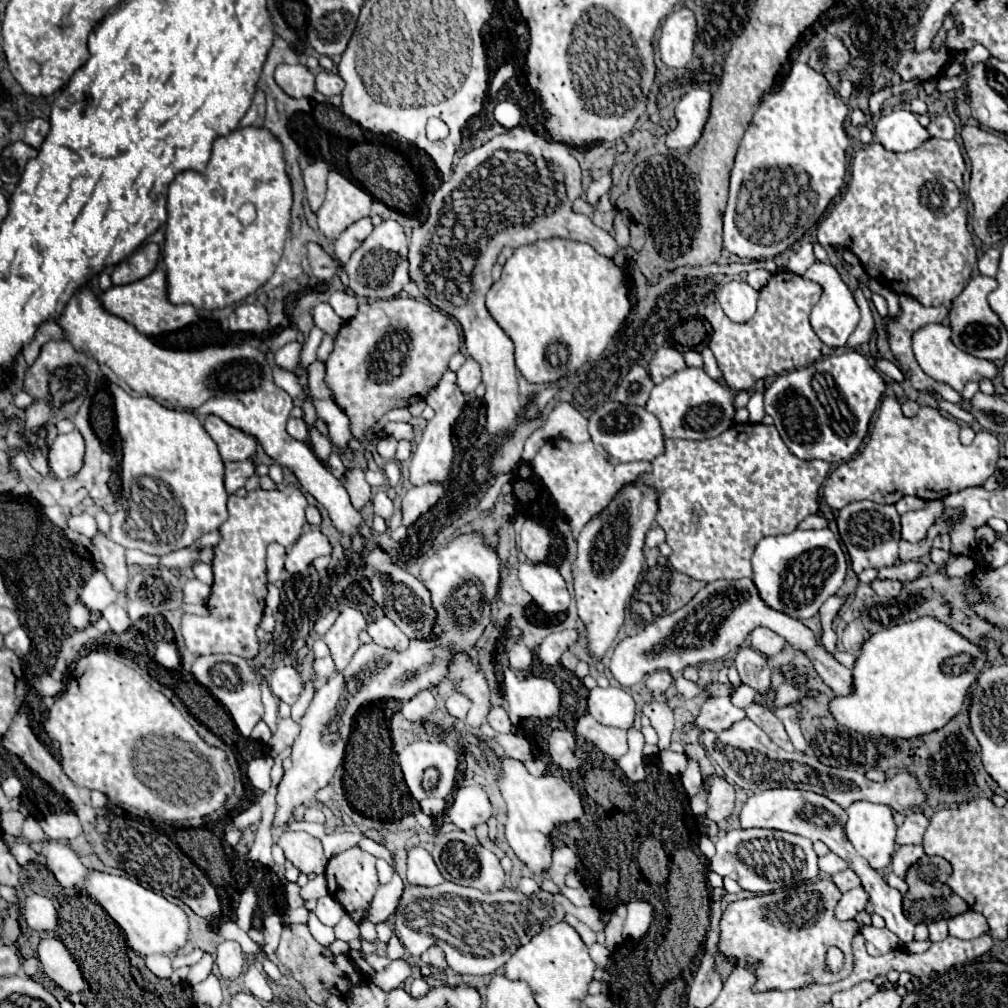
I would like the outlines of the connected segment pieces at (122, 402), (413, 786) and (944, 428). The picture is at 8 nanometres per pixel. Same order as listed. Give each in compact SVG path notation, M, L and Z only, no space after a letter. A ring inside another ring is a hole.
M112 386L112 394L114 394L114 410L116 410L116 428L118 434L122 438L122 506L126 510L126 518L124 522L112 522L112 530L110 530L110 538L118 544L122 544L124 548L138 548L146 554L156 554L156 556L164 556L172 550L180 550L190 546L194 540L198 540L200 536L204 536L210 530L220 528L226 518L226 500L228 500L228 492L224 488L224 462L220 458L220 452L214 444L214 440L208 436L208 432L204 430L204 426L200 424L200 420L192 414L192 412L182 412L182 410L170 410L160 406L156 400L148 398L148 396L130 396L126 394L120 386Z
M418 740L408 744L400 752L400 766L404 780L410 788L410 794L416 800L422 800L426 796L440 796L446 798L454 788L454 776L458 766L458 754L452 746L448 746L442 740ZM434 766L440 772L438 786L434 790L422 788L422 774L426 768Z
M884 396L868 444L850 460L842 462L824 482L822 498L826 506L840 510L858 500L896 504L904 496L938 500L970 486L982 486L996 470L1000 442L992 432L982 430L976 434L972 444L964 446L958 434L960 426L942 416L938 408L920 406L914 418L906 418L898 398Z

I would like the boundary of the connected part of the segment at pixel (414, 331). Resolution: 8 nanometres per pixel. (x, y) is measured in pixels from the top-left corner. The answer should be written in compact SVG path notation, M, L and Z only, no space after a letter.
M394 296L388 300L364 302L358 306L354 318L350 318L338 332L334 350L326 362L326 384L332 388L336 404L350 418L354 438L364 440L364 432L392 410L394 400L406 400L406 404L422 400L448 370L450 358L460 350L460 328L458 322L432 306L410 296Z

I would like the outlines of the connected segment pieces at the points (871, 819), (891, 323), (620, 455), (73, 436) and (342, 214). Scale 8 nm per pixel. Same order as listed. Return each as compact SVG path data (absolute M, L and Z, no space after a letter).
M854 802L846 808L846 812L848 822L844 828L848 840L874 870L882 872L890 864L890 858L896 850L896 824L892 810L884 804Z
M898 294L898 300L900 300L900 314L898 314L896 318L892 318L892 316L884 318L884 324L888 324L886 334L888 334L890 350L892 350L894 358L898 360L900 370L904 372L904 376L908 376L908 378L910 378L910 382L912 382L912 386L914 386L916 390L922 390L922 392L936 390L936 392L938 392L944 400L948 400L948 402L956 404L956 402L960 400L960 394L958 394L956 390L952 390L948 384L944 384L944 382L936 382L936 380L932 380L928 374L924 374L924 372L922 372L922 368L918 366L918 362L916 362L916 358L914 358L914 354L912 354L912 346L910 346L910 336L912 336L912 332L914 332L914 330L918 330L920 326L930 324L930 322L946 322L946 318L948 318L948 312L950 312L950 310L948 310L946 306L936 306L936 308L934 308L934 306L924 306L924 304L920 304L916 298L906 296L906 294Z
M606 402L590 416L590 436L592 442L606 452L606 456L614 462L634 462L634 460L650 460L664 452L664 440L660 430L660 420L654 414L648 414L642 406L626 406L620 402Z
M78 430L68 434L58 434L52 448L50 448L50 470L56 478L72 478L80 472L84 464L84 438Z
M330 170L326 200L318 210L318 228L320 232L334 240L350 224L370 214L372 198L358 186L354 186L340 172Z

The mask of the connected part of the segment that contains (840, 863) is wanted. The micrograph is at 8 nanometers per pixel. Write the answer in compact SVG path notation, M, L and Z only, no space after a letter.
M828 852L826 856L822 856L822 858L818 858L818 868L822 870L822 872L826 872L826 874L836 874L836 872L840 872L840 870L844 870L848 864L840 858L840 856L836 856L834 852Z

